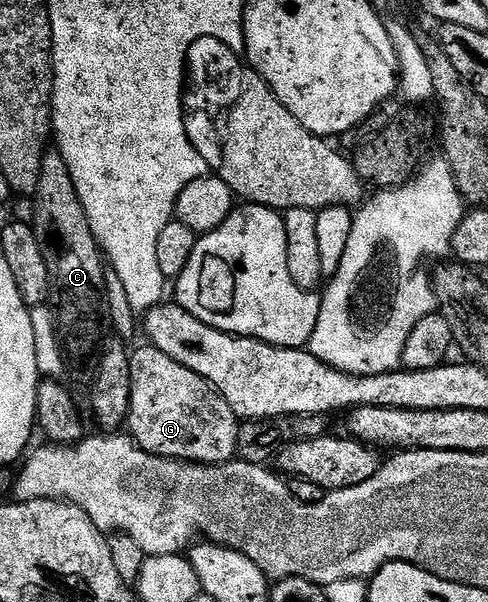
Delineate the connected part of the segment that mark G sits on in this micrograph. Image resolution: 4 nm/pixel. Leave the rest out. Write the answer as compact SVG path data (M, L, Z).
M144 345L141 351L133 350L130 361L132 404L128 410L127 430L143 451L161 455L164 459L182 459L186 463L219 465L237 458L236 446L240 423L226 401L198 373L190 373L186 365L166 357L158 348Z

